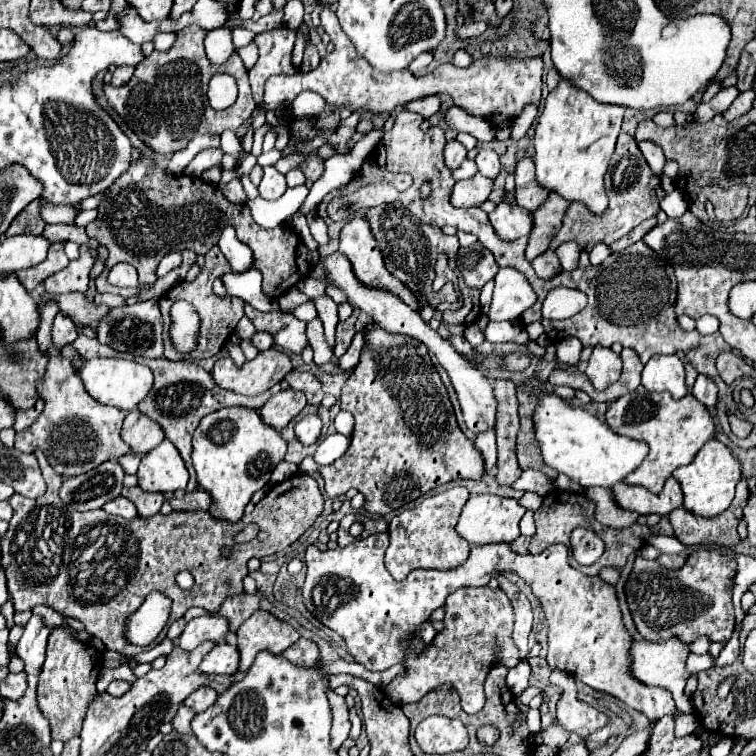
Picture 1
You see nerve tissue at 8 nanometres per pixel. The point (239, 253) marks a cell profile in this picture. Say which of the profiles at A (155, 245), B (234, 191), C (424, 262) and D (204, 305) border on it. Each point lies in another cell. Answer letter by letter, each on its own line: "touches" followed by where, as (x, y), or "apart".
A: touches (238, 240)
B: apart
C: apart
D: touches (225, 258)

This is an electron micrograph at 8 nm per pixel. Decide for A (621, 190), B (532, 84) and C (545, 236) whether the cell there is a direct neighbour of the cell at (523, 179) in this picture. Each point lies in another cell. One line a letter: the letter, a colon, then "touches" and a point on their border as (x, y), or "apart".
A: apart
B: apart
C: touches (541, 204)

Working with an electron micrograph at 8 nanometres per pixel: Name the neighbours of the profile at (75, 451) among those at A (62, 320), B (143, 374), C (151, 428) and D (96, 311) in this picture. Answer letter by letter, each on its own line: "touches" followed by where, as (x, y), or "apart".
A: touches (51, 332)
B: touches (94, 398)
C: touches (120, 435)
D: touches (55, 304)

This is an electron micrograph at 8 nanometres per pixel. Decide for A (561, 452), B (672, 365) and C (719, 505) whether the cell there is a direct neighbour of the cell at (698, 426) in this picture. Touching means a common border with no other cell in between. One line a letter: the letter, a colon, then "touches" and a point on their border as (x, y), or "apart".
A: touches (633, 439)
B: touches (664, 391)
C: touches (693, 458)

